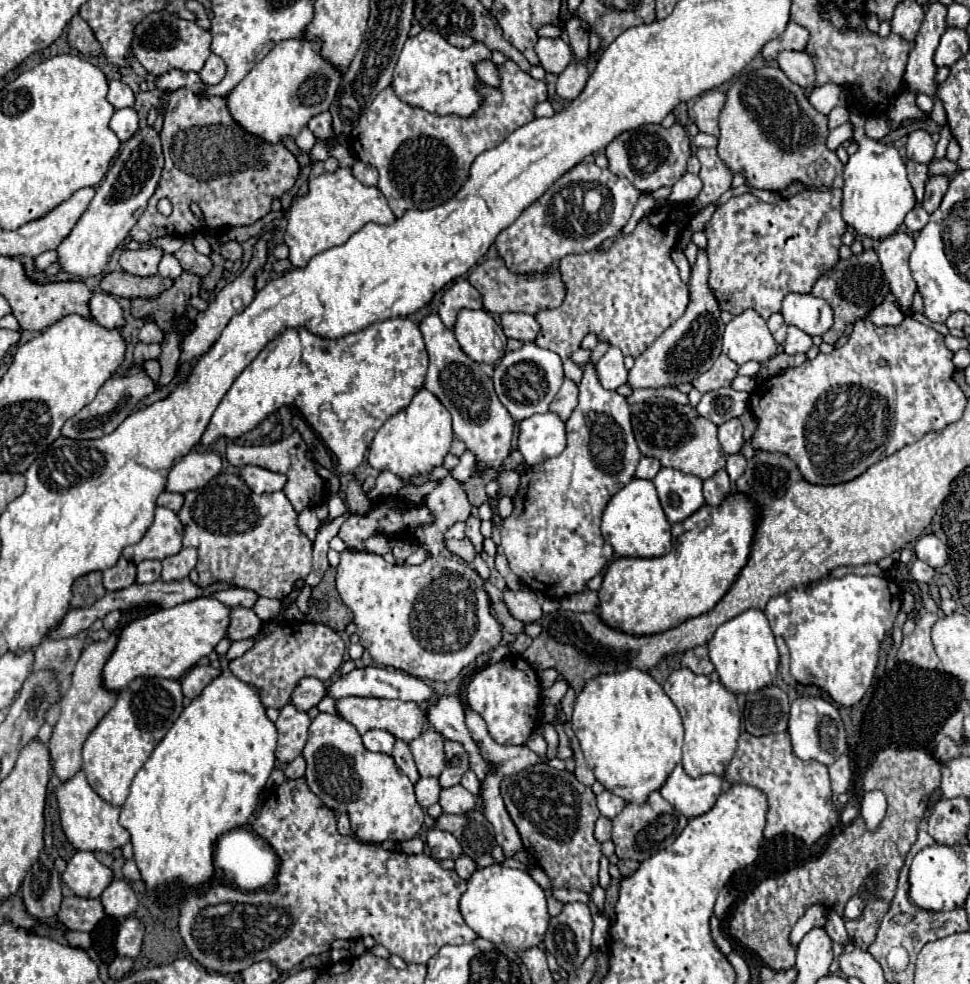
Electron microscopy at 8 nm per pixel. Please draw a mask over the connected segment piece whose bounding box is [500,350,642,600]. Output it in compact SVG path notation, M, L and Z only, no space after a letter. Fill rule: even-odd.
M576 350L570 360L582 368L584 378L578 386L578 406L566 422L566 448L556 458L548 458L542 464L534 464L528 468L524 466L524 470L520 472L520 486L512 498L514 510L508 518L502 520L500 526L500 546L508 558L510 570L522 580L522 584L532 588L534 592L558 600L568 594L586 590L586 582L600 574L604 566L612 560L612 546L606 544L600 534L600 518L606 502L634 478L634 470L638 466L638 460L642 458L632 434L626 398L600 386L588 350ZM594 456L606 456L606 472L600 468Z

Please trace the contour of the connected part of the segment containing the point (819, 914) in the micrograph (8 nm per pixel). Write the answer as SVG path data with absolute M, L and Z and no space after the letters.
M814 904L806 910L806 914L796 922L796 926L792 928L792 934L790 934L790 942L796 946L806 932L810 932L814 926L822 926L826 924L826 906L822 904Z

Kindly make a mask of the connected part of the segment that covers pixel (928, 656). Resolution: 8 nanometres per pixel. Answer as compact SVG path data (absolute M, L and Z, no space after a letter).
M926 614L916 620L916 628L914 628L912 636L904 636L900 648L896 650L898 662L918 666L924 670L936 668L938 656L932 648L932 640L930 640L932 620L936 620L936 614Z

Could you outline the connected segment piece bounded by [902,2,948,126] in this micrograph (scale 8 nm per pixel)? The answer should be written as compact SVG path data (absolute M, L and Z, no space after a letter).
M934 2L928 6L926 18L920 26L920 32L914 40L914 48L908 54L908 66L904 70L904 88L908 92L916 94L928 94L932 96L936 104L936 124L946 124L946 110L942 100L936 96L938 84L934 80L936 76L936 64L934 64L934 50L940 40L940 36L946 30L946 6L940 2Z

